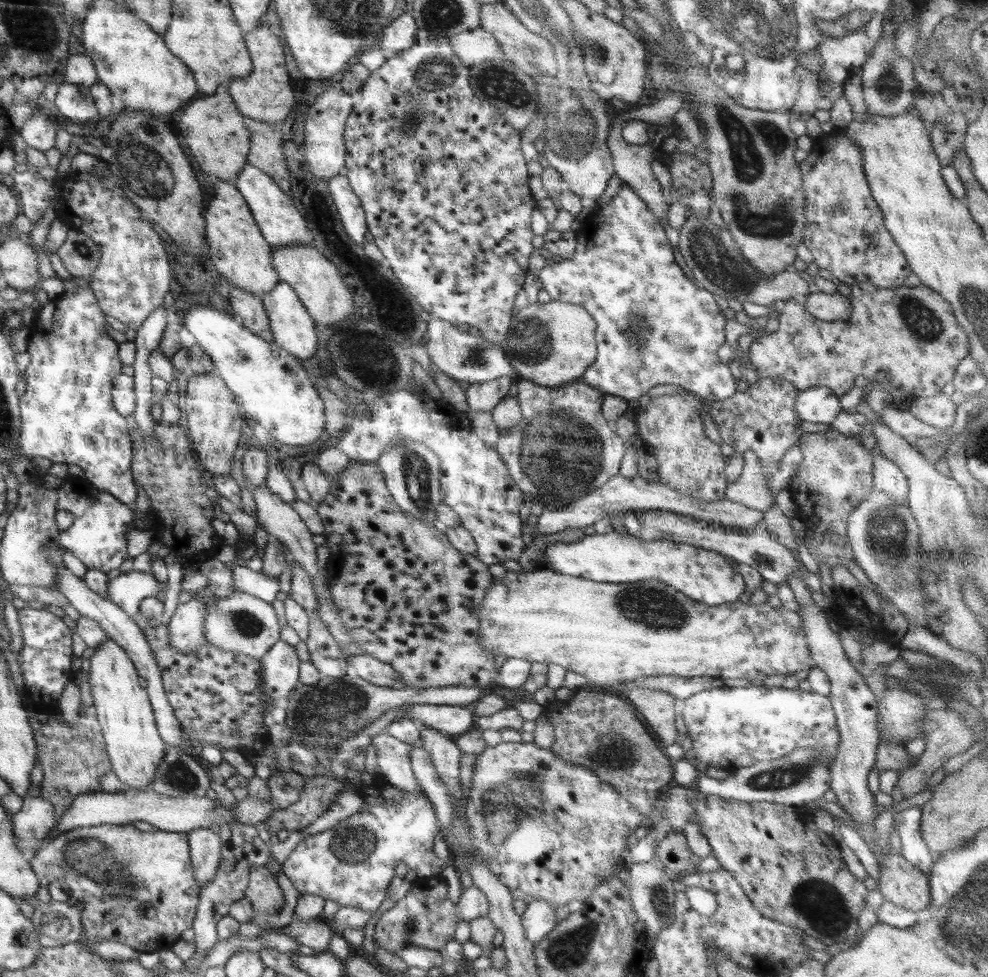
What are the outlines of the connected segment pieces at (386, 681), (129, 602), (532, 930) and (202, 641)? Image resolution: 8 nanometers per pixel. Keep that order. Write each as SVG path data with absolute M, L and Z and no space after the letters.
M366 654L364 656L352 656L346 660L350 672L371 684L394 689L404 688L402 679L390 664L382 663Z
M132 569L109 580L105 598L117 604L138 623L138 606L142 600L149 596L155 597L160 592L165 594L167 588L168 583L158 582L152 573Z
M532 900L522 916L526 938L534 944L542 940L557 924L555 909L546 900Z
M194 598L177 606L168 624L168 644L172 652L190 654L196 651L196 648L206 645L204 619L208 613L207 604Z

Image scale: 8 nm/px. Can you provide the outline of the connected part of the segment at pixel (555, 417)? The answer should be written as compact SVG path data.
M519 379L517 383L517 399L523 419L518 425L502 431L494 448L516 486L526 492L526 496L533 496L533 502L544 504L545 510L563 509L619 474L627 443L610 430L603 417L601 406L606 395L603 391L582 379L558 387L543 387L528 379Z

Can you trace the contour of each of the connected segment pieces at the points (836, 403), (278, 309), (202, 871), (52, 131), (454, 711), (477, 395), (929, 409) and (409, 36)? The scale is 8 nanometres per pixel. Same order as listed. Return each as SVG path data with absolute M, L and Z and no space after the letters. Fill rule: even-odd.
M817 386L799 391L794 408L802 422L830 424L842 411L839 396L827 386Z
M278 282L278 285L264 294L262 299L275 338L274 342L278 343L288 354L312 363L310 360L314 360L319 342L317 325L290 284Z
M208 827L195 828L188 835L194 878L200 888L214 878L221 859L221 840Z
M35 106L35 111L17 131L28 147L42 152L55 147L55 137L59 127L57 120L48 120L48 113Z
M416 704L402 718L410 718L424 726L448 735L459 736L474 727L476 716L469 706Z
M501 376L484 382L470 383L465 390L468 408L472 411L491 411L509 392L512 379Z
M938 393L931 397L918 397L914 399L908 410L925 424L947 430L952 425L957 425L954 420L957 405L950 395Z
M410 12L394 18L394 22L382 32L380 37L380 46L392 54L410 48L415 43L418 27Z

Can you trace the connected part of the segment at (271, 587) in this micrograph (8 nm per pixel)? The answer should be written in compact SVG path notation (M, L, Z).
M237 565L232 568L232 584L234 590L257 596L266 602L274 602L274 596L280 590L279 578L263 575L247 567Z

